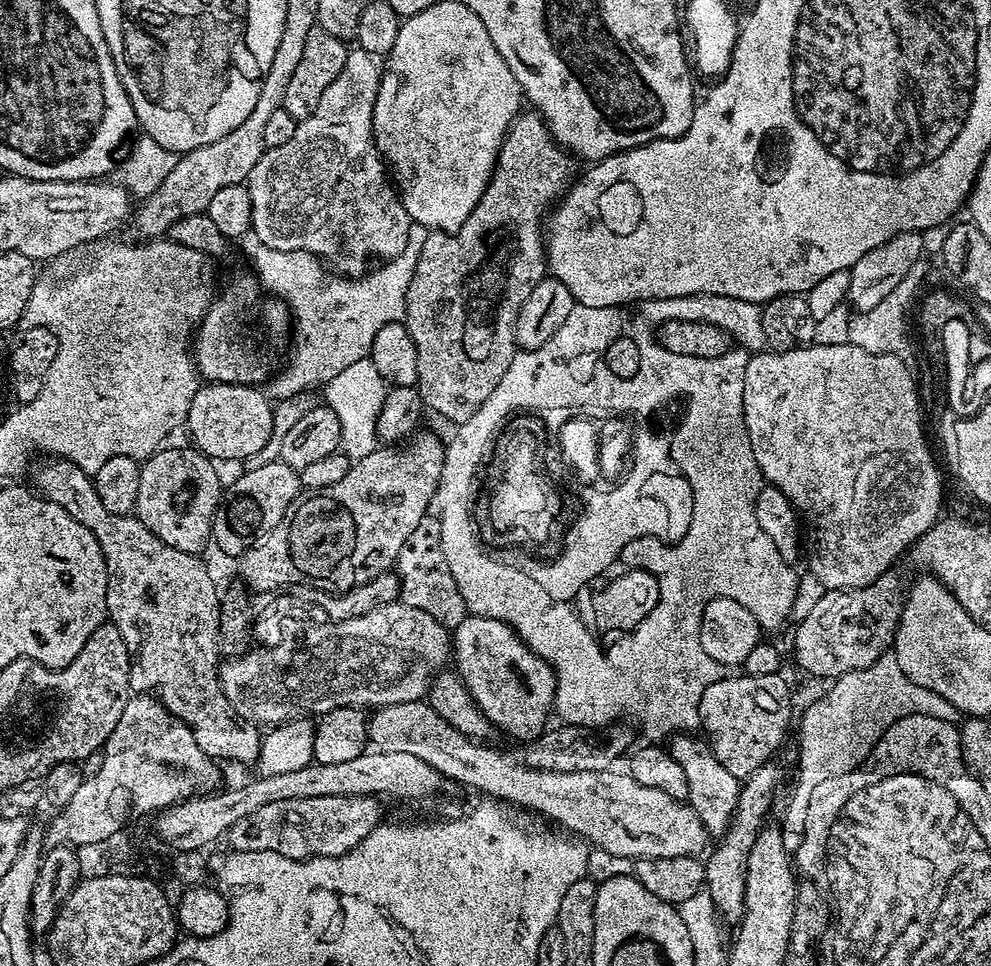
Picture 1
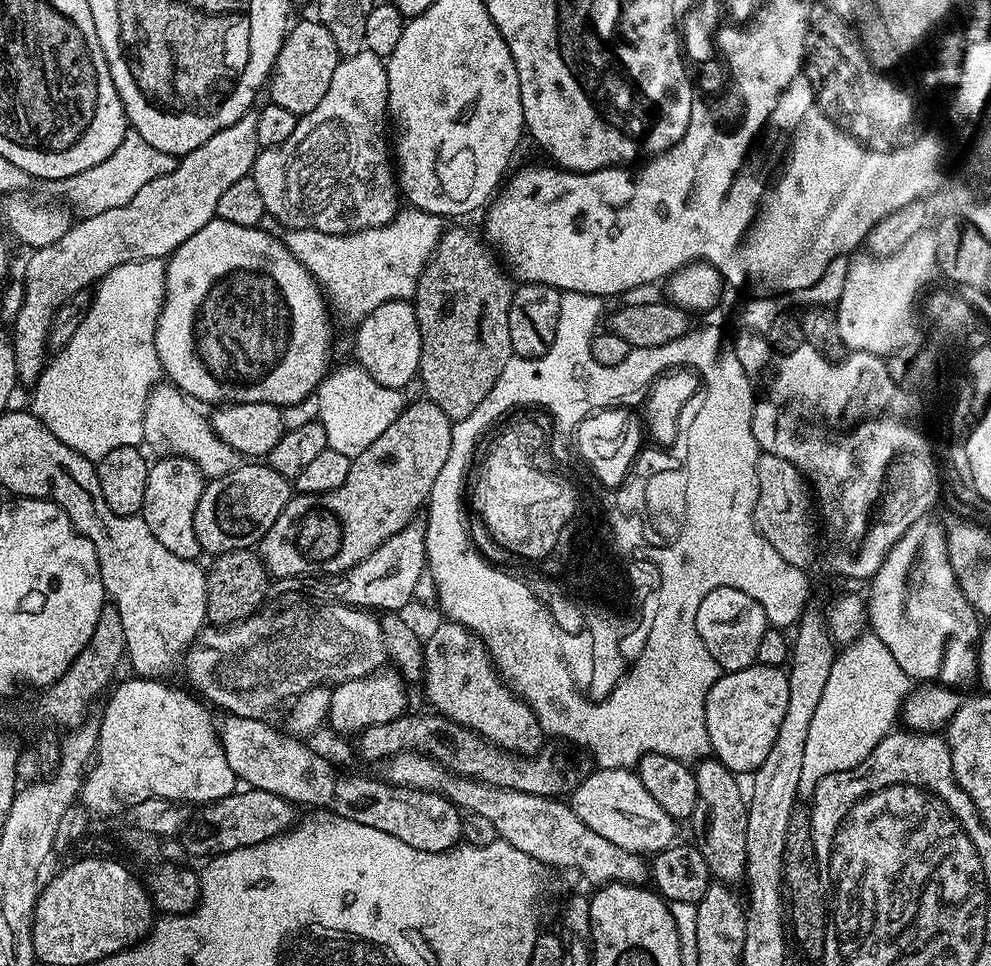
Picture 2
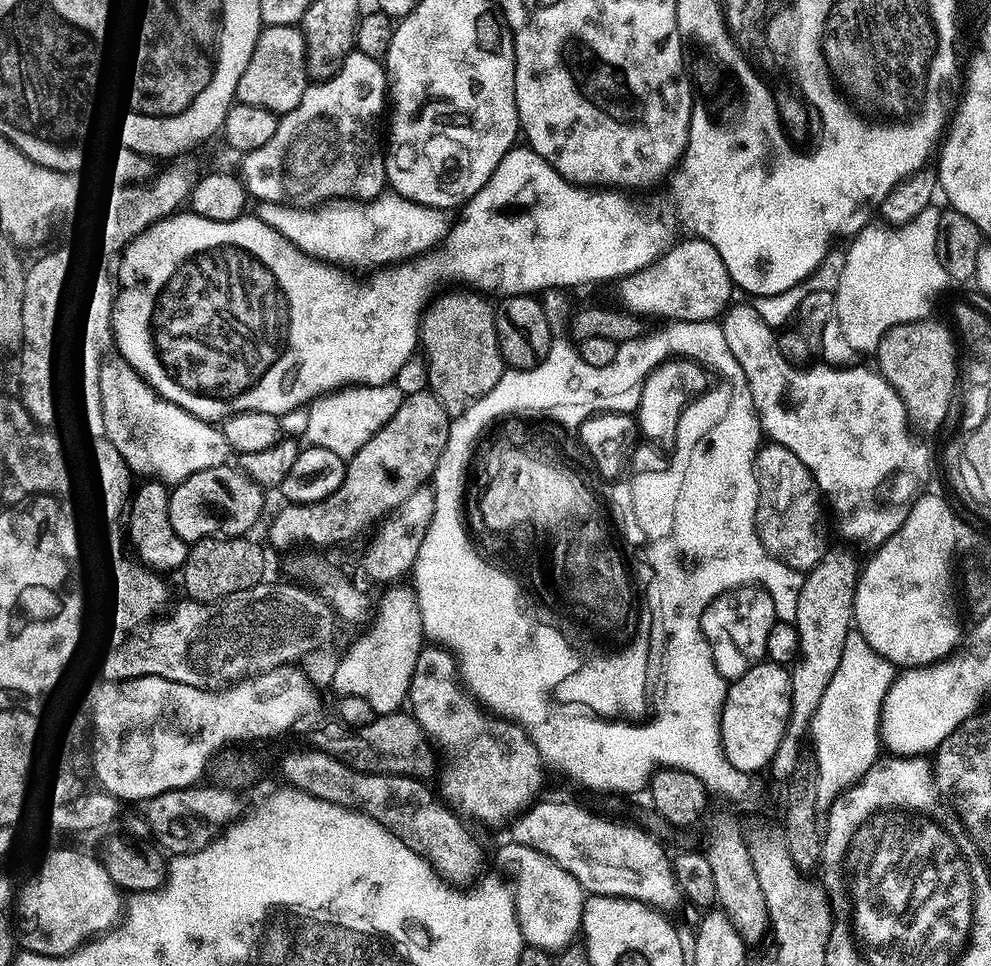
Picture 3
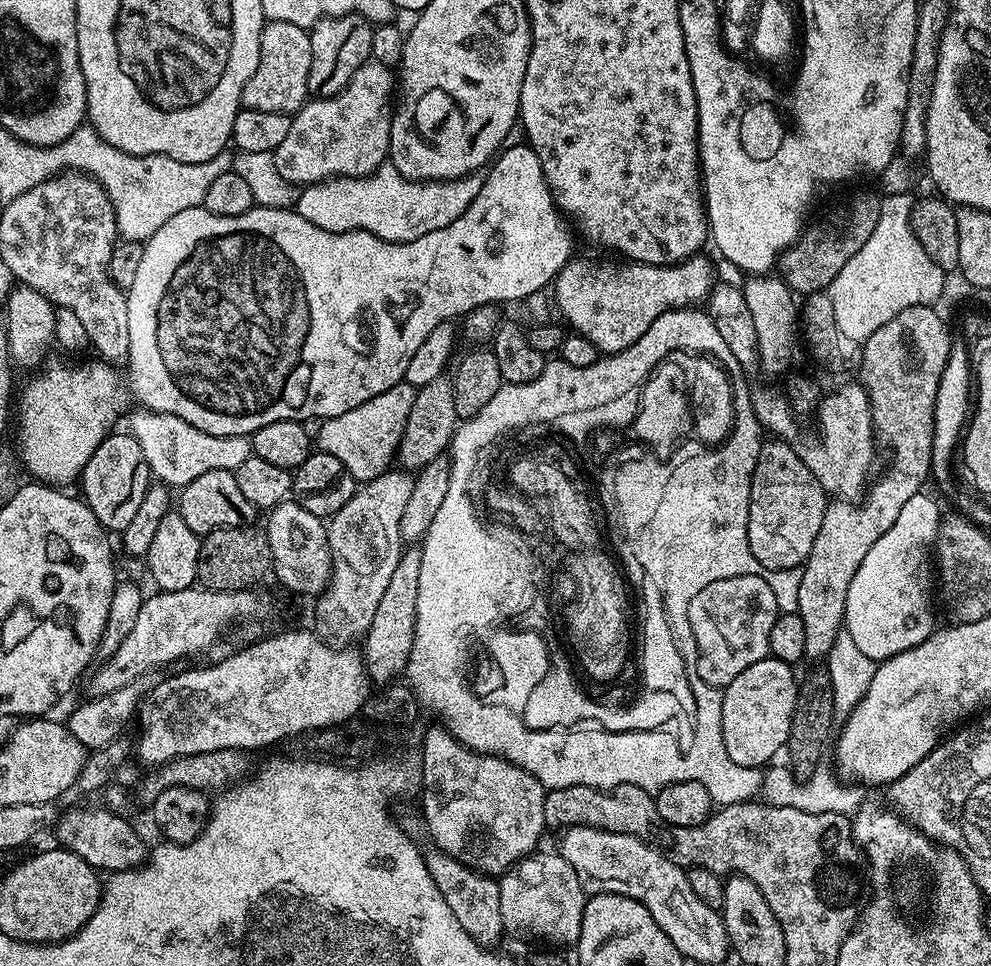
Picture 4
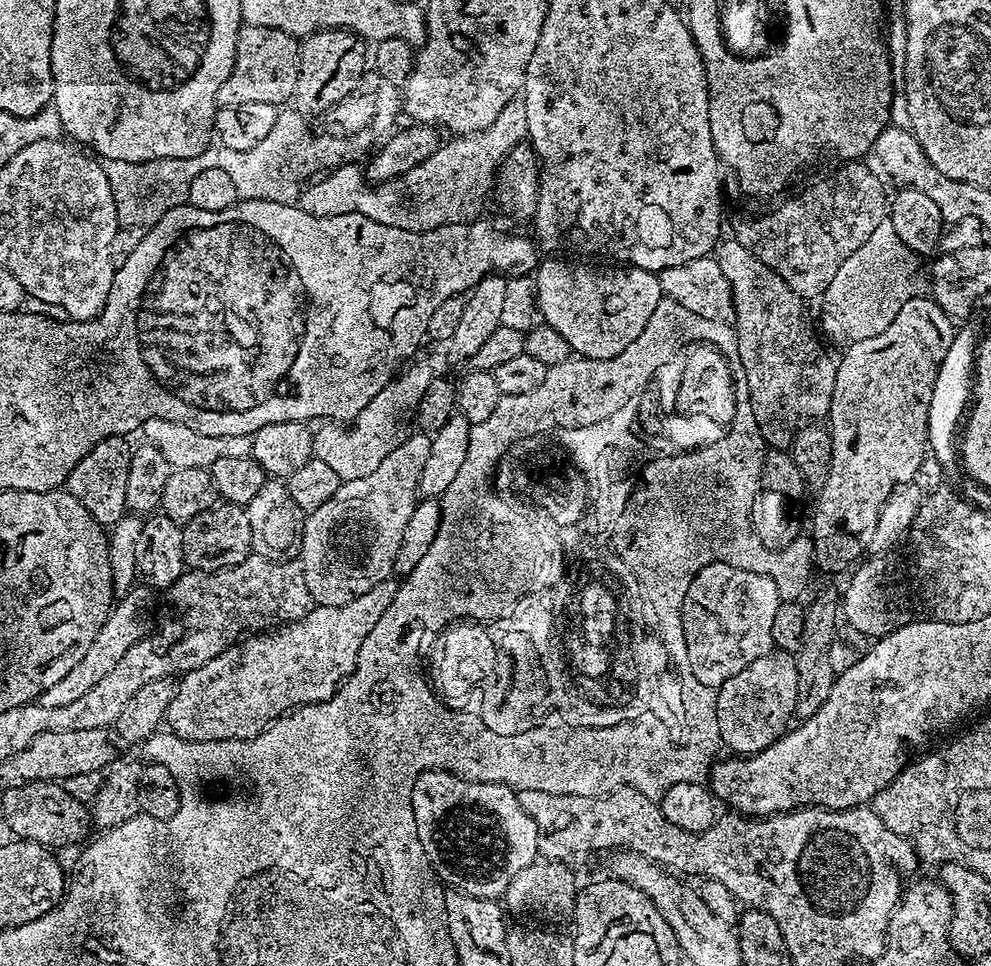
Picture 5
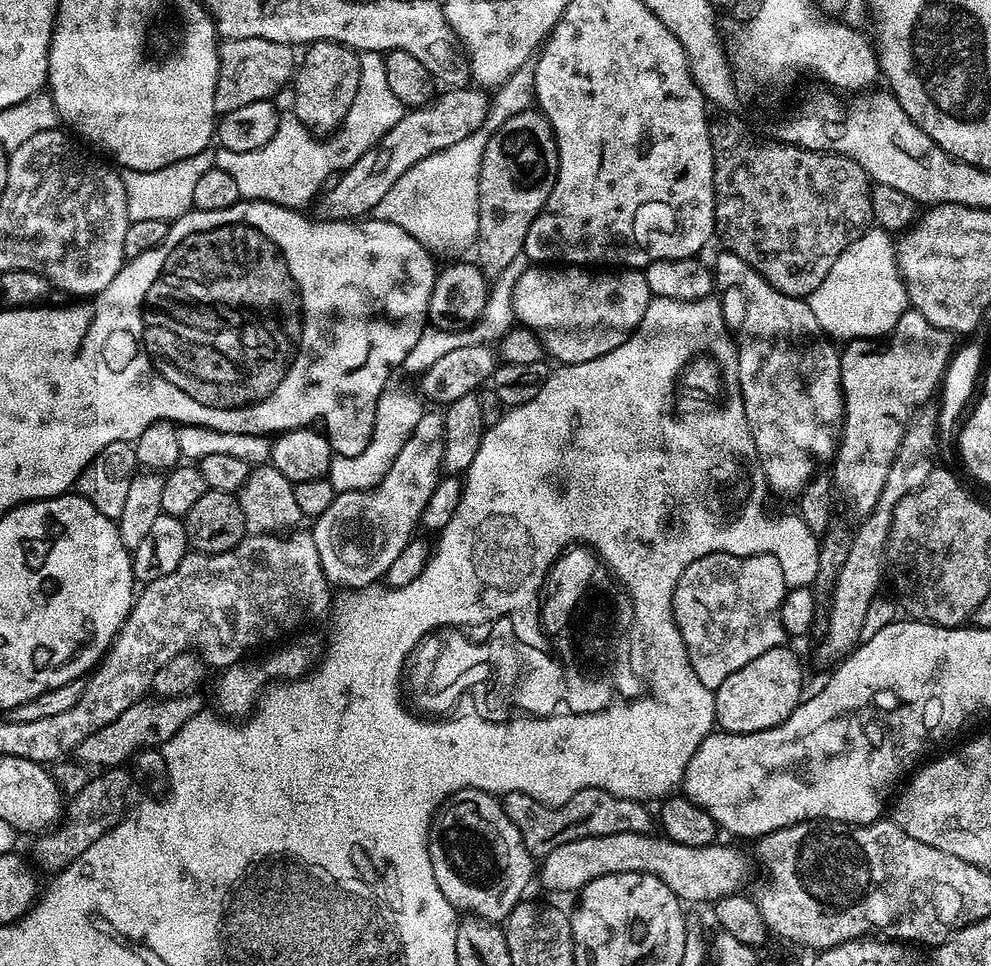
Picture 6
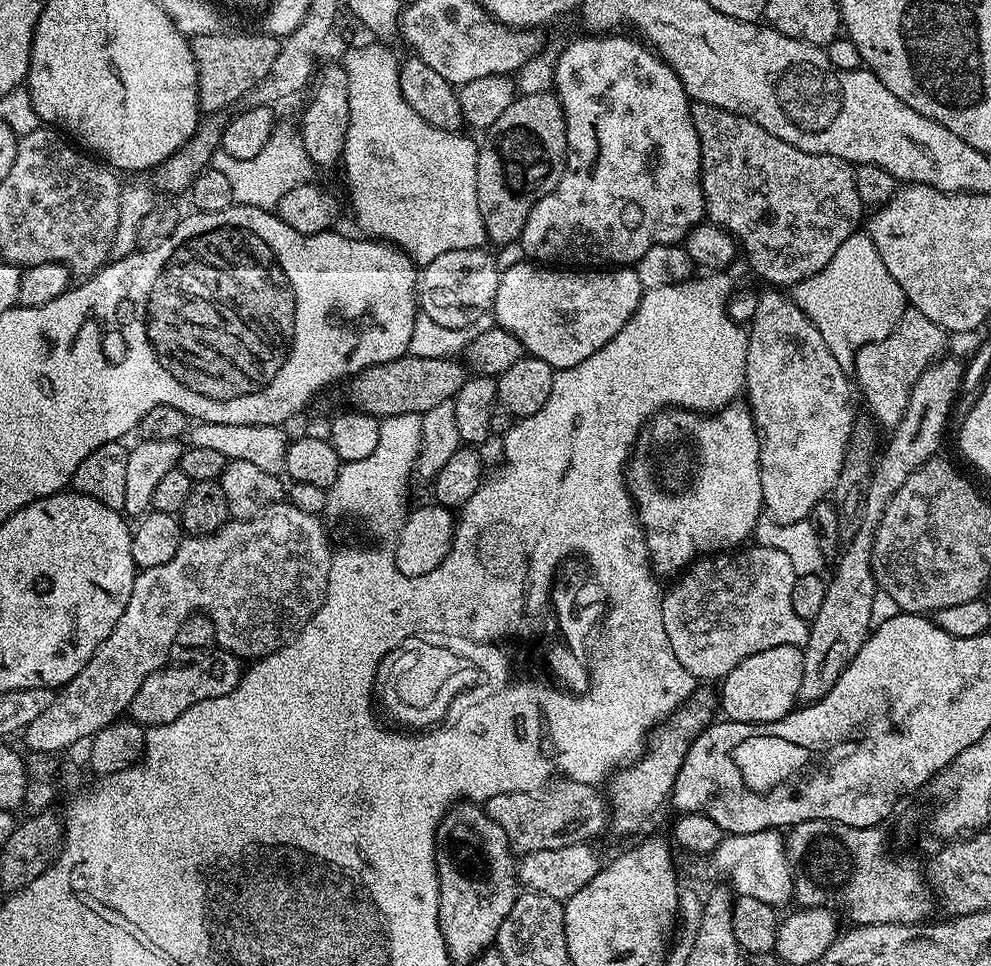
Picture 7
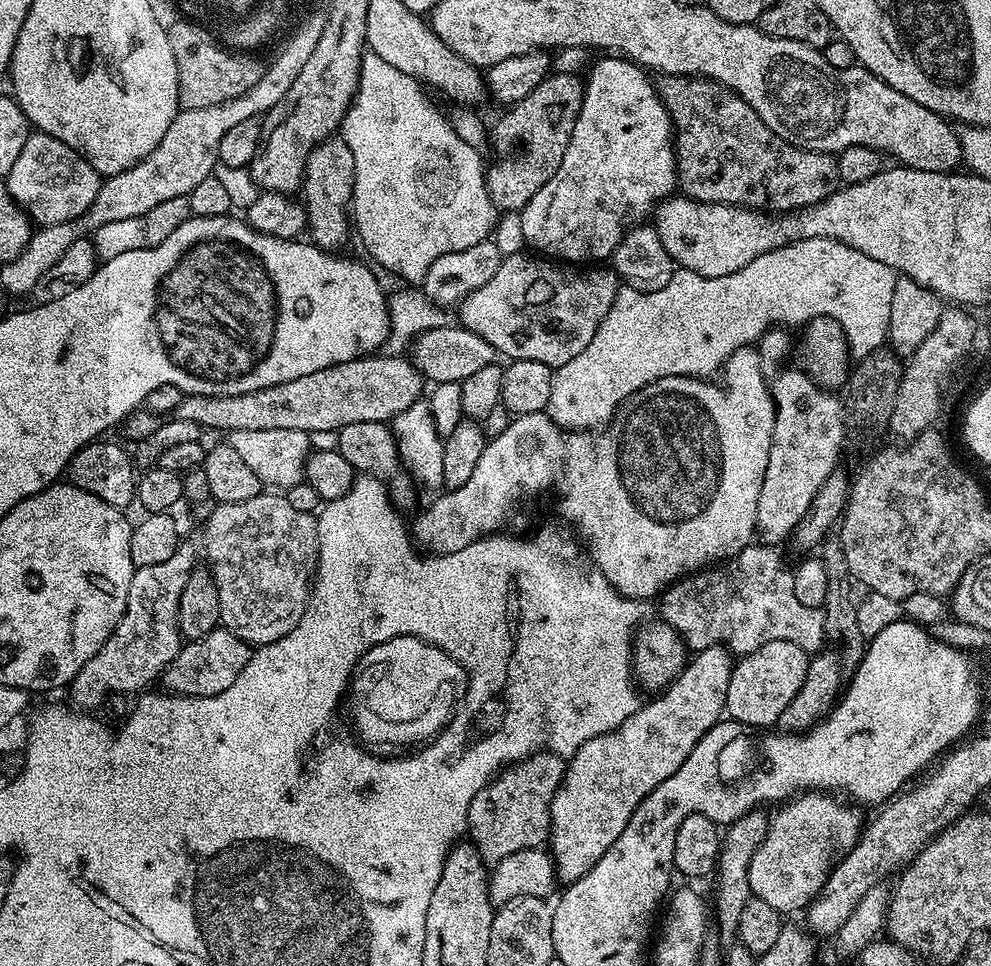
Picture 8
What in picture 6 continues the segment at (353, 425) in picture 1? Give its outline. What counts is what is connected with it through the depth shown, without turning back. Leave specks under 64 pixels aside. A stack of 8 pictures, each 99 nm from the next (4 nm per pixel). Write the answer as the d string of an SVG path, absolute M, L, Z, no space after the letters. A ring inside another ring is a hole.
M395 386L389 387L376 401L374 434L368 445L362 450L362 454L357 456L333 455L332 465L326 479L330 482L330 486L334 486L334 490L338 494L366 490L378 486L378 482L382 482L386 470L390 470L398 450L402 450L406 438L410 438L416 425L417 413L412 412L412 407L415 406L416 400L418 401L418 396L415 391L412 392L407 392L404 388L395 388Z

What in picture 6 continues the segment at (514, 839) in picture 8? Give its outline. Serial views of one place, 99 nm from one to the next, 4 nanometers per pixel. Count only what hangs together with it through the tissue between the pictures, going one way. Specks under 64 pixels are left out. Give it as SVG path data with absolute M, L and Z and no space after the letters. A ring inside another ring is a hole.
M587 788L571 796L565 804L543 804L530 798L525 792L505 792L502 803L510 822L518 826L522 842L533 858L549 856L558 846L587 836L605 836L619 832L647 832L654 828L654 816L647 812L638 800L622 798L606 790Z

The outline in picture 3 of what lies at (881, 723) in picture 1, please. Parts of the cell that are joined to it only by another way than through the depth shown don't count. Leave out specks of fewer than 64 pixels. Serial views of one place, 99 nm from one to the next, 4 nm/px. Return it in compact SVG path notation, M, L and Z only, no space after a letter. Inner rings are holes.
M849 632L846 646L842 646L838 670L834 670L830 686L826 686L826 694L822 694L822 702L818 702L818 710L810 725L810 739L816 747L814 759L820 781L818 794L821 805L831 804L844 789L855 784L864 777L866 770L876 765L882 752L878 733L880 706L893 679L892 663L871 648L859 632Z

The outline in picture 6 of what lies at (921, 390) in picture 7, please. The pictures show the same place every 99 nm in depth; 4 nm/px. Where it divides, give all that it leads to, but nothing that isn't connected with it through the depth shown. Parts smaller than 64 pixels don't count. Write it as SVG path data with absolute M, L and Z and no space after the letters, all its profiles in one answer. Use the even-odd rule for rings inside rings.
M927 402L916 409L906 426L906 434L902 438L902 446L898 446L898 454L890 466L890 474L886 474L886 486L882 486L882 494L878 494L874 510L859 521L860 529L858 527L855 529L850 554L846 557L841 572L838 573L838 582L834 582L826 621L828 629L824 632L824 641L816 648L817 658L825 660L829 666L835 665L837 661L847 656L861 641L866 612L870 609L872 600L881 591L880 575L883 577L886 572L884 549L888 547L892 512L898 506L898 502L906 498L906 494L918 490L918 486L922 486L922 482L926 482L933 468L937 467L938 426L939 407L935 403Z

